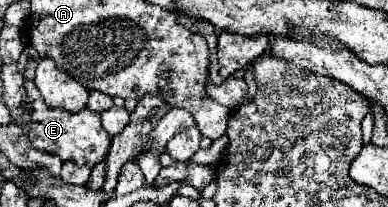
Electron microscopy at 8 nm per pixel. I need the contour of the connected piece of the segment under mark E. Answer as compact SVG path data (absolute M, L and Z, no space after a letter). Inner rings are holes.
M25 80L25 88L29 94L29 102L27 102L27 110L31 112L31 130L27 130L25 124L19 124L21 128L25 128L25 132L31 138L31 146L35 146L37 150L49 152L49 154L57 154L63 162L71 160L77 166L95 166L99 162L105 160L105 156L109 154L109 146L111 146L111 134L101 126L101 116L99 114L91 114L91 110L81 110L79 114L69 114L67 110L51 110L41 94L37 94L33 80Z

